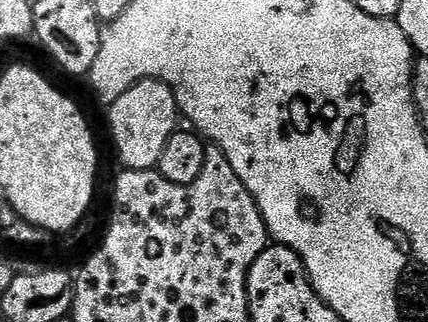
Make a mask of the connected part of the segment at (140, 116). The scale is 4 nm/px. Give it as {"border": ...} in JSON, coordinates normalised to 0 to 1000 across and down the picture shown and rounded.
{"border":[[[325,248],[290,292],[280,292],[280,304],[271,304],[266,323],[255,326],[252,348],[257,348],[257,410],[266,419],[266,460],[285,494],[283,519],[315,534],[357,525],[383,466],[383,450],[393,444],[393,429],[418,394],[421,351],[404,280],[374,248]]]}

